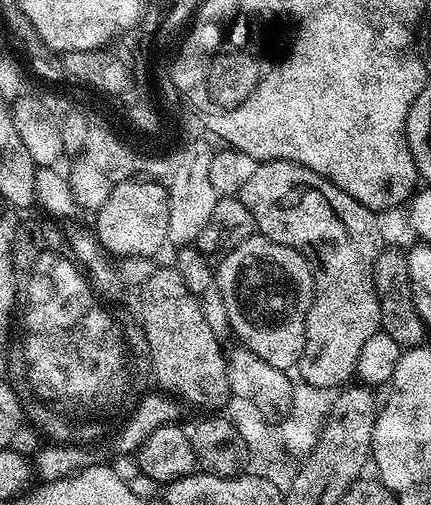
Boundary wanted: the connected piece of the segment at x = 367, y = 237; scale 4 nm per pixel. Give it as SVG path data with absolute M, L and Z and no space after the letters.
M280 159L259 163L256 172L241 185L237 198L253 215L258 234L277 245L301 253L311 265L315 295L311 298L311 308L305 321L305 345L297 364L298 378L322 389L339 389L350 384L362 346L380 330L379 299L375 295L373 279L374 262L381 250L376 212L349 197L349 193L325 177Z

